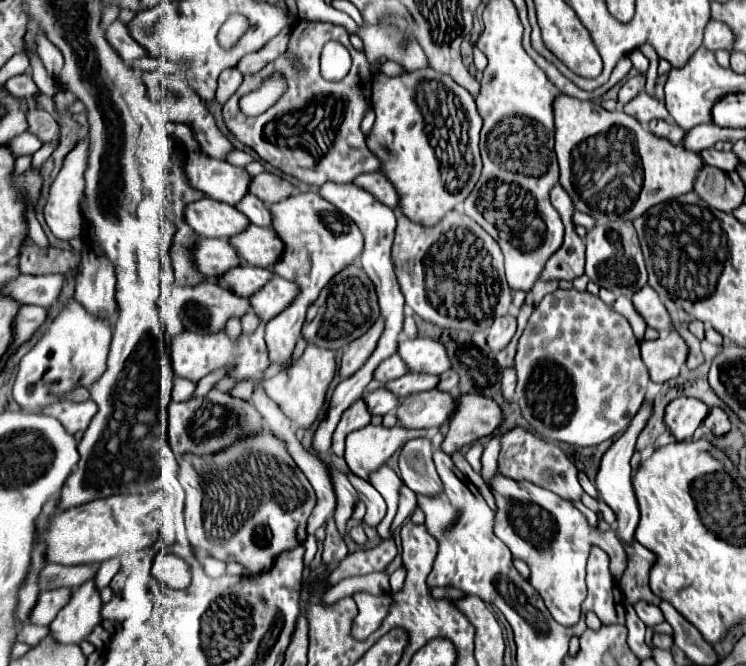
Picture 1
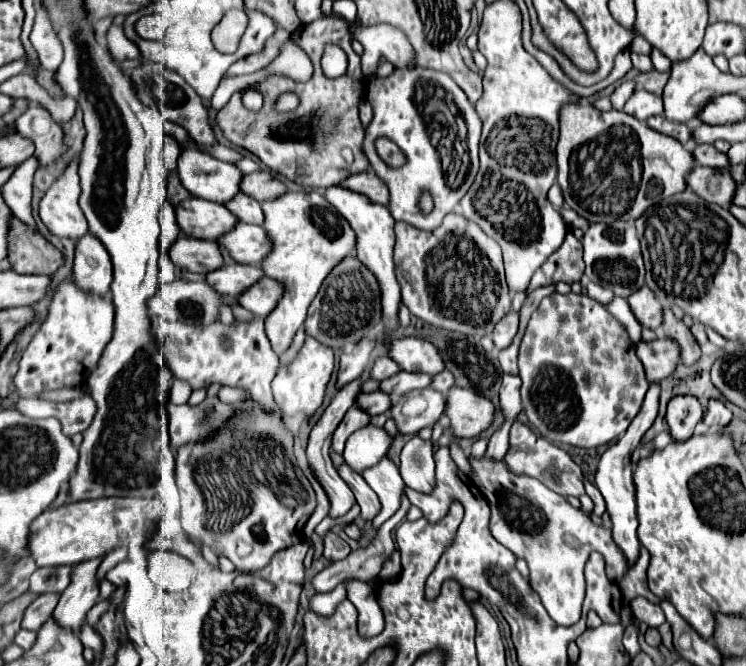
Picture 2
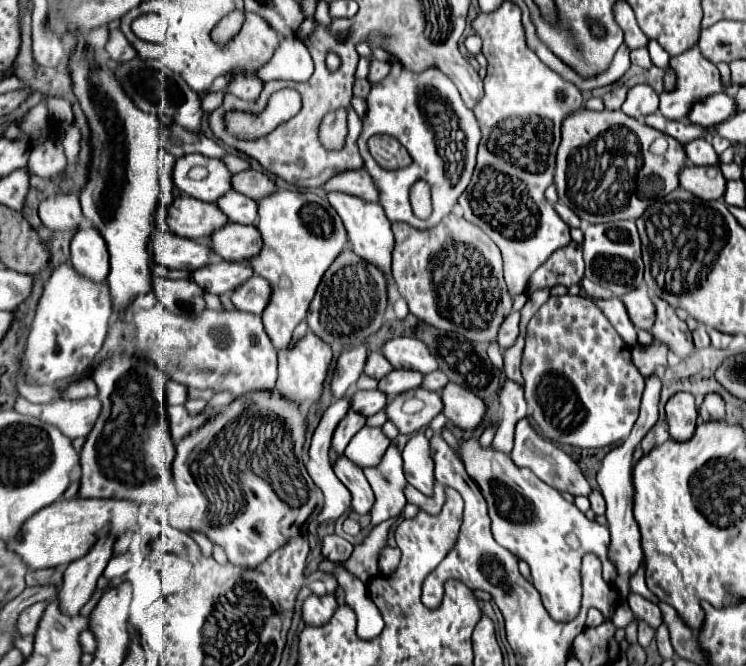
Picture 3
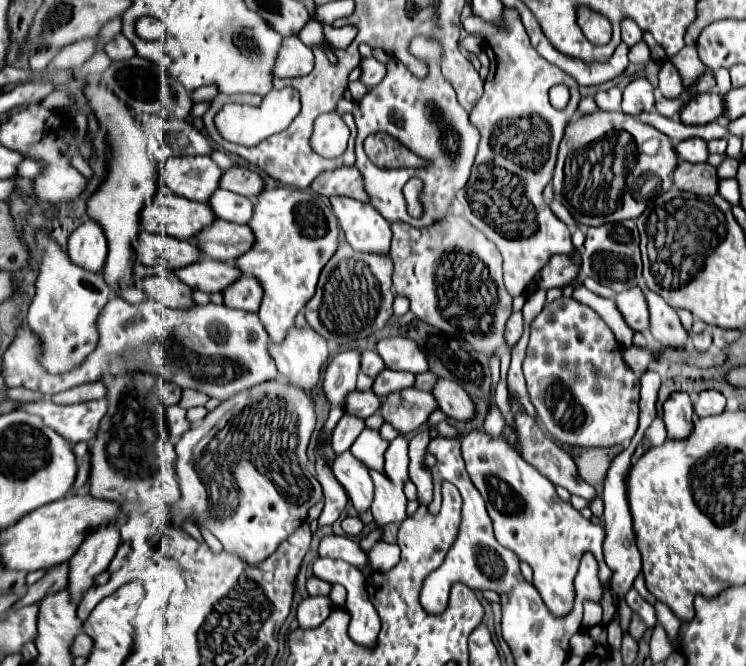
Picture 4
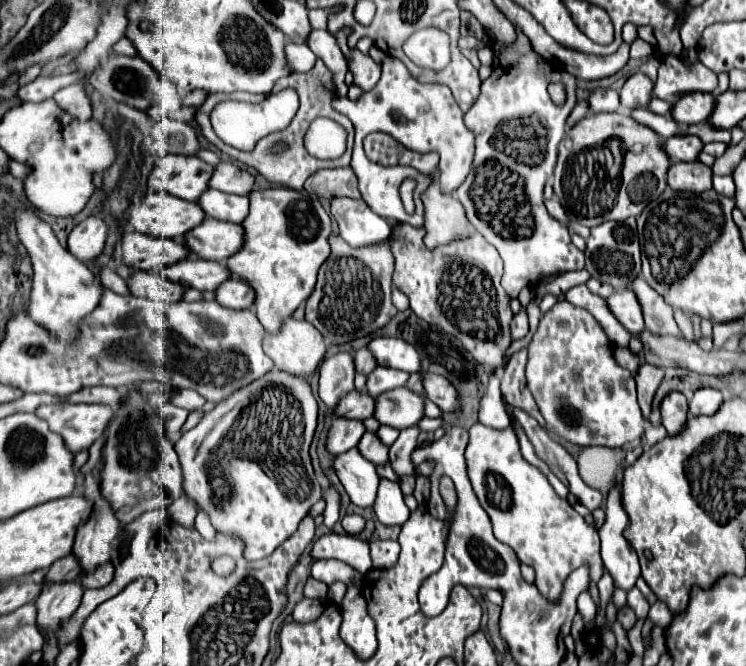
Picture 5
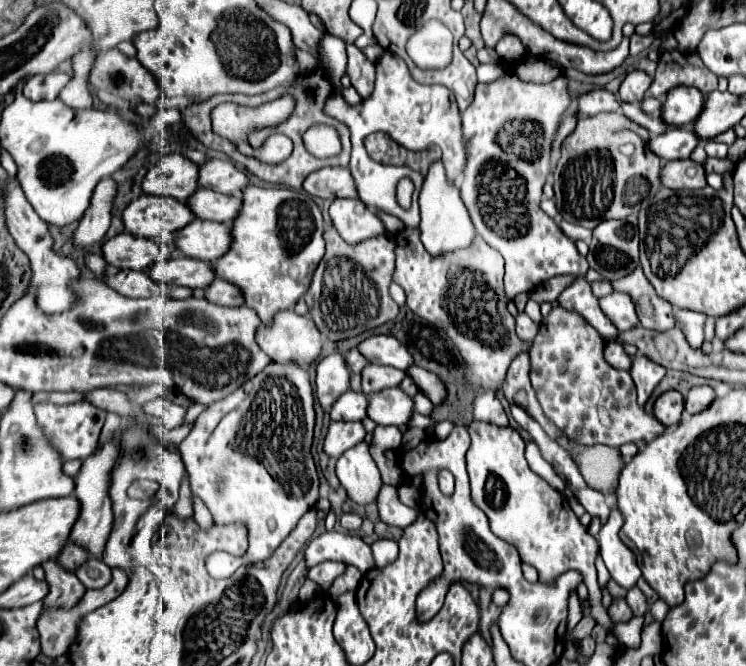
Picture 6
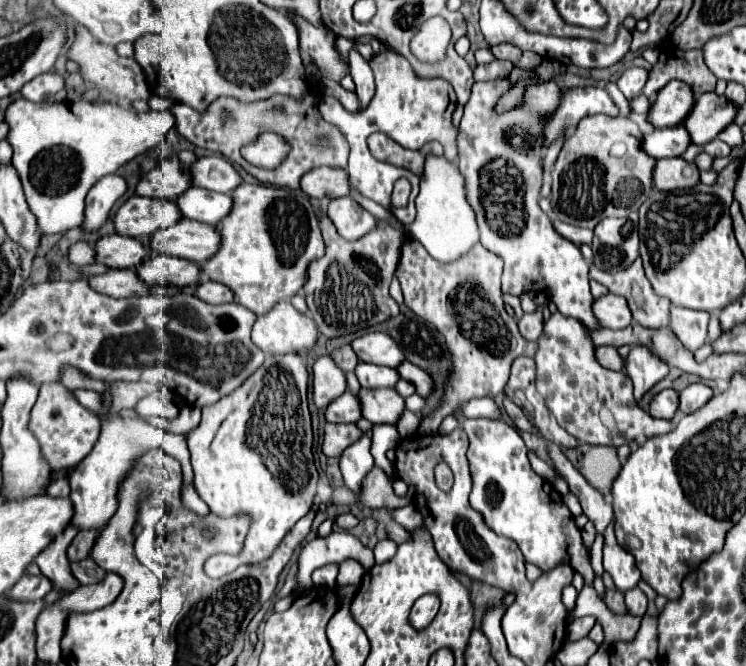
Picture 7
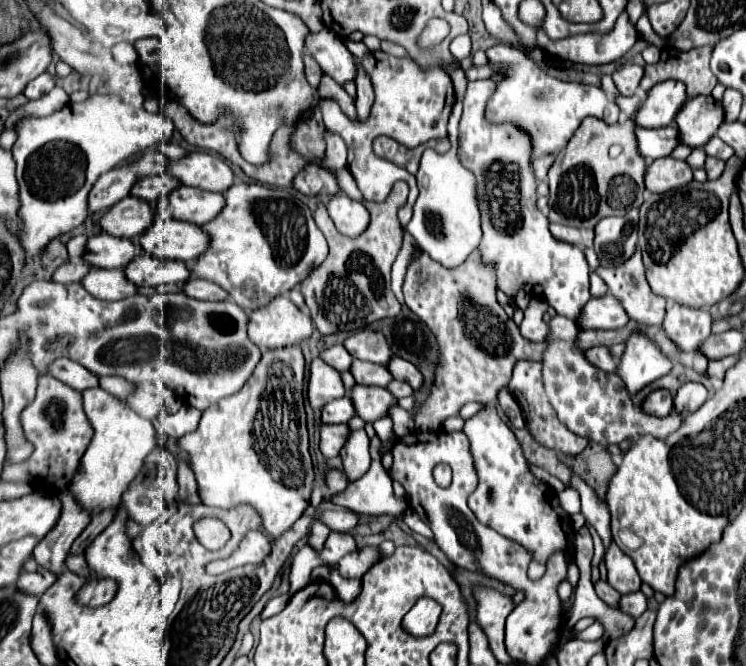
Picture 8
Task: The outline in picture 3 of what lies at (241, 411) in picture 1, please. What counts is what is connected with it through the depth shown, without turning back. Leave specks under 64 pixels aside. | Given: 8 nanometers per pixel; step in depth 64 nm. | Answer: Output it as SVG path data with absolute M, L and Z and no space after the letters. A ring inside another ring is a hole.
M168 406L168 424L170 424L170 434L172 434L174 444L180 442L186 434L196 430L198 426L202 426L204 422L208 422L212 414L214 414L214 410L206 408L204 414L190 416L184 406Z

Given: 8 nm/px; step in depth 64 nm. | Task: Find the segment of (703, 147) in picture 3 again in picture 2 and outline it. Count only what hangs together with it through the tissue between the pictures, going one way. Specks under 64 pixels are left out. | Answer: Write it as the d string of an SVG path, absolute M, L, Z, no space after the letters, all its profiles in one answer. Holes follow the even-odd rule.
M696 144L694 150L694 162L700 166L710 166L710 168L728 168L728 158L726 154L718 152L712 144Z

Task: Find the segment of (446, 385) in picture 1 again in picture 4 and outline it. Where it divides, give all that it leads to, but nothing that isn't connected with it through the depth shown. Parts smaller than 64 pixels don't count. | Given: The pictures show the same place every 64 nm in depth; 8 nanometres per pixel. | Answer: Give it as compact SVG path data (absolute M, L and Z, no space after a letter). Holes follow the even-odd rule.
M422 372L422 374L418 374L416 380L414 380L414 388L424 390L424 392L430 392L432 386L434 386L434 382L436 382L436 378L438 378L438 376L432 374L432 372Z

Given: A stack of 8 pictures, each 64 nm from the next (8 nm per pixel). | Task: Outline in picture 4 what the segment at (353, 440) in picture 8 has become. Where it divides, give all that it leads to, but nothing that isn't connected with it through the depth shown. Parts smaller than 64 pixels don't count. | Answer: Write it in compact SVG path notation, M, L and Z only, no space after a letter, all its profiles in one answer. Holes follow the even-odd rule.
M344 452L334 460L332 472L348 492L354 508L358 512L368 510L374 498L374 482L370 478L370 468L358 458L354 458L352 452Z

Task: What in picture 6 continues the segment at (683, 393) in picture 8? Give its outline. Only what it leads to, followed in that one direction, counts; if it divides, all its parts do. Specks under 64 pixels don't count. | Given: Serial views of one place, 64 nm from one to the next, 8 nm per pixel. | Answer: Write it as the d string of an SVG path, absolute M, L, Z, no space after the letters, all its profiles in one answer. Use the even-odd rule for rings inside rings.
M694 386L684 398L684 410L688 414L698 414L698 410L704 410L714 400L714 390L710 386Z

